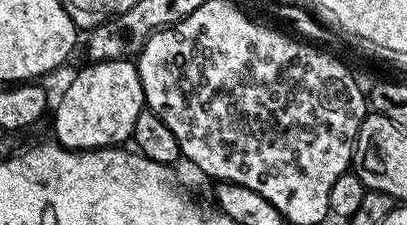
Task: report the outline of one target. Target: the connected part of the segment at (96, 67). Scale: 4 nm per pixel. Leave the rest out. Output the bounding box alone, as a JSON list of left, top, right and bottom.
[54,59,145,151]

